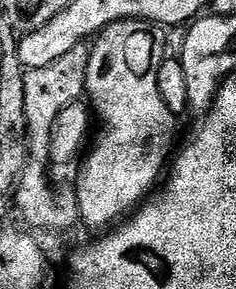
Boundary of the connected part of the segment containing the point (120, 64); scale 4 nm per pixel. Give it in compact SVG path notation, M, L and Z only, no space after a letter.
M118 22L105 28L90 43L92 46L87 54L85 98L94 117L98 121L100 118L104 126L99 139L95 142L95 147L91 151L90 149L86 151L87 159L85 159L85 154L82 159L83 167L80 168L79 175L73 179L73 185L76 190L82 225L84 227L87 225L91 230L99 230L95 232L106 231L120 220L126 219L152 193L151 185L155 181L156 183L160 181L173 154L171 145L175 142L177 118L171 113L165 100L161 100L161 92L157 88L154 33L156 34L156 31L149 22Z

